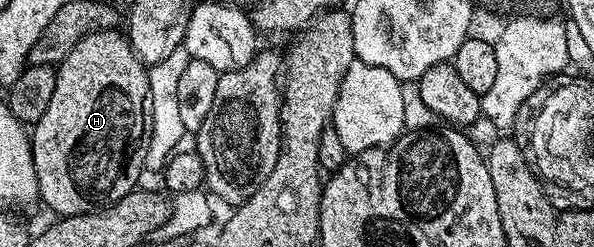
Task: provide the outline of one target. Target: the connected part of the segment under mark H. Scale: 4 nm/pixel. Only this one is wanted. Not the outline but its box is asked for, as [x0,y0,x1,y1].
[30,30,153,218]

